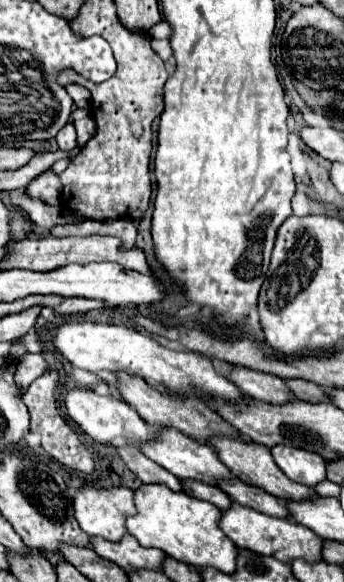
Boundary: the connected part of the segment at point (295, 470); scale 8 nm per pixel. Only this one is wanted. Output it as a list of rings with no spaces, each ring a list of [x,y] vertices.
[[[277,445],[275,449],[271,449],[271,455],[291,481],[315,487],[317,483],[327,479],[327,465],[323,457],[319,457],[319,453],[307,453],[305,449],[287,449],[283,445]]]

